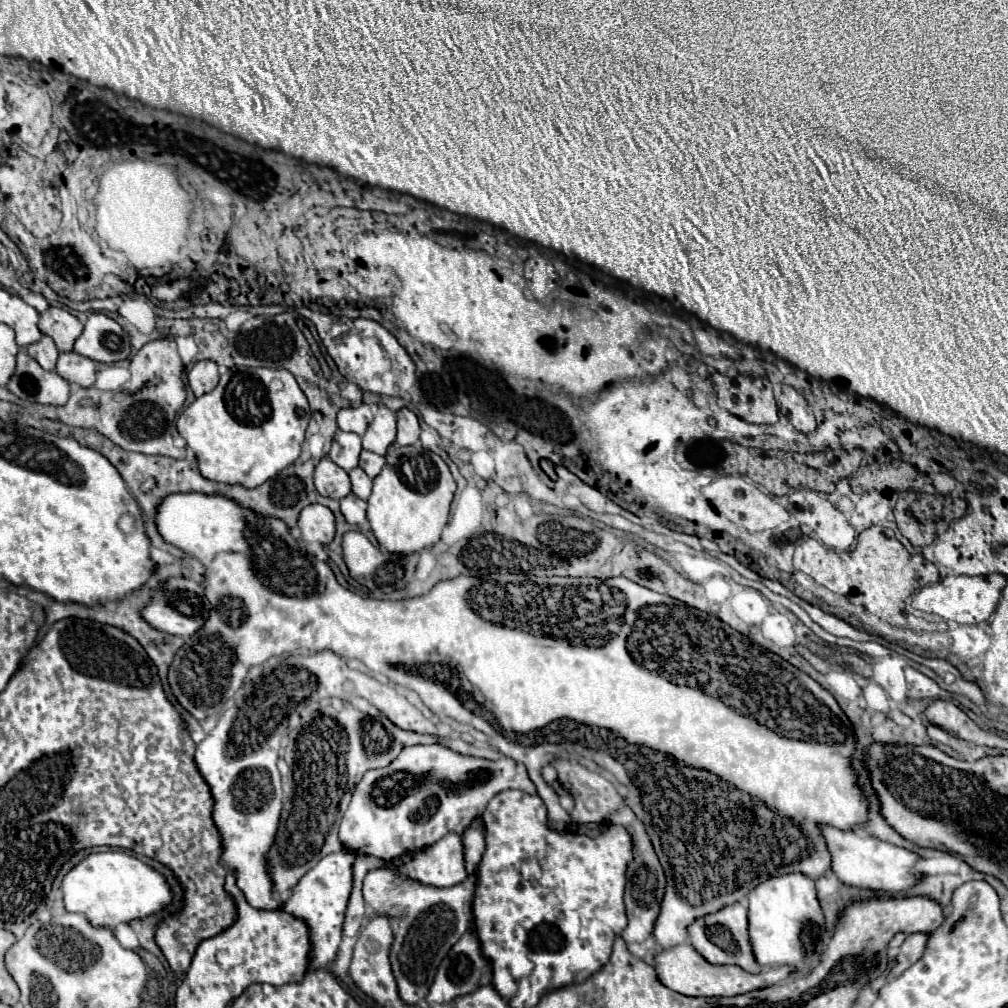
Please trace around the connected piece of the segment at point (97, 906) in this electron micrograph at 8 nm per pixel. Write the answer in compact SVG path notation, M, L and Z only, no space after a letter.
M114 850L86 856L62 878L60 888L68 912L80 912L94 926L106 928L114 928L116 924L130 922L134 918L144 918L158 912L172 900L172 892L160 872L152 870L134 856Z

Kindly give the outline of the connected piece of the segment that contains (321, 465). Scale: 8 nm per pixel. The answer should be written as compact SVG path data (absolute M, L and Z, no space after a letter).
M322 458L318 462L314 470L314 484L322 496L334 500L340 500L352 492L348 474L342 468L338 468L330 458Z

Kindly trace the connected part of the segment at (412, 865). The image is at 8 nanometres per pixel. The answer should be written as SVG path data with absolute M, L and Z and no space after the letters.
M454 832L446 834L430 848L416 852L414 858L396 868L396 872L404 874L410 880L436 888L448 888L464 882L468 874L464 870L462 838Z

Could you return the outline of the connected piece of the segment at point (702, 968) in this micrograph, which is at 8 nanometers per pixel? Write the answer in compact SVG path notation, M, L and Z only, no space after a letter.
M680 944L668 950L660 950L656 954L654 966L656 966L658 978L662 980L662 984L666 984L670 990L680 992L684 996L736 996L736 994L764 988L768 984L774 984L774 982L780 982L792 976L790 966L780 966L772 970L762 970L758 974L748 974L742 968L734 968L734 966L706 964L706 960L702 960L702 956L698 956L698 952L690 948L690 944Z

